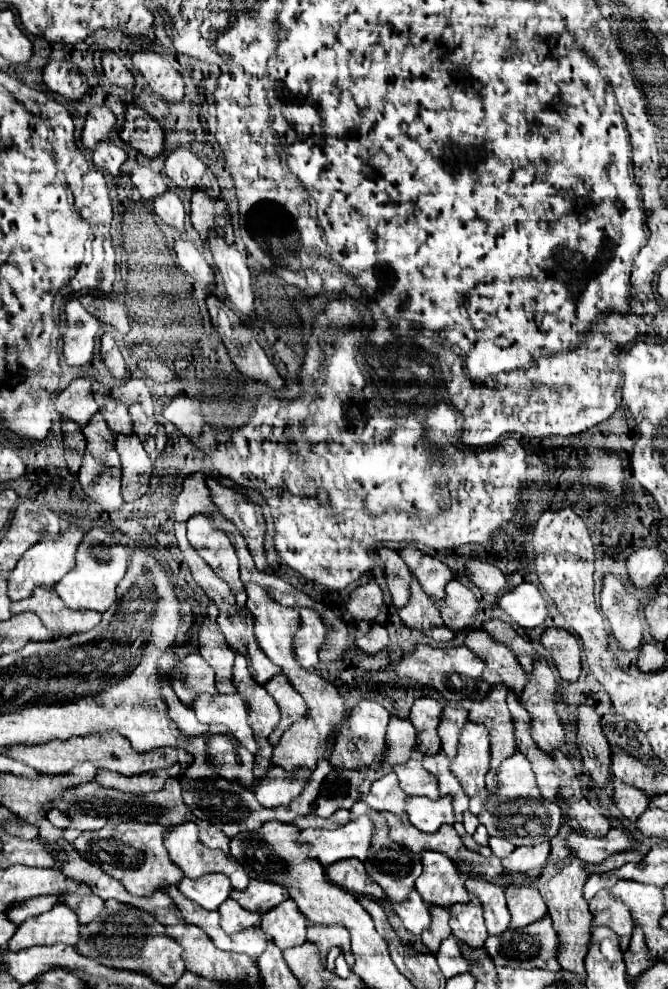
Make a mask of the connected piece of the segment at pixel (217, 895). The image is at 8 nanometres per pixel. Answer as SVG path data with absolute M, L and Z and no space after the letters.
M212 874L212 876L204 876L198 880L190 880L184 878L178 884L178 890L188 896L190 900L198 902L202 908L206 910L218 910L218 906L230 898L232 892L232 884L228 876L222 874Z

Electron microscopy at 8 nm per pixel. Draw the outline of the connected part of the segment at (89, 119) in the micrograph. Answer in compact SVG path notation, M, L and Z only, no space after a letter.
M106 106L92 108L86 116L86 124L82 130L82 144L86 148L94 148L94 144L98 144L98 140L108 138L108 132L112 128L116 128L116 116L110 112L110 108L106 108Z

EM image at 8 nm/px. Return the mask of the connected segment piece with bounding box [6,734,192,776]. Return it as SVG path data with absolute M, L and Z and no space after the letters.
M90 734L90 736L82 736L82 738L70 738L66 742L56 740L52 744L38 744L38 746L10 746L6 754L14 760L20 760L20 762L32 766L34 770L38 770L42 774L70 774L70 770L82 762L92 762L96 768L116 770L126 776L136 776L136 774L144 774L150 770L166 770L174 764L180 764L182 768L188 768L192 764L192 756L178 748L158 748L158 750L150 750L150 752L136 752L130 746L130 742L118 734L104 734L104 736Z

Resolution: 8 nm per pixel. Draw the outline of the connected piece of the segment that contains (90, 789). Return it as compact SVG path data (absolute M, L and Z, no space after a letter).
M170 780L170 784L166 784L164 792L150 794L150 796L130 796L130 794L122 794L122 792L114 792L114 790L108 790L108 788L96 786L96 782L90 782L90 784L84 784L84 786L72 788L70 792L64 792L60 802L52 804L50 808L58 808L72 818L72 824L64 830L64 840L68 840L68 842L72 842L84 830L98 830L106 824L120 824L120 822L128 822L128 820L158 822L158 824L164 824L164 826L182 824L184 820L192 820L194 824L198 824L202 844L206 844L208 848L220 848L228 854L230 838L218 826L214 826L214 824L210 824L202 818L196 818L192 814L192 810L182 800L182 788L180 788L178 780Z

